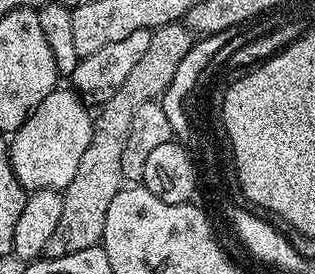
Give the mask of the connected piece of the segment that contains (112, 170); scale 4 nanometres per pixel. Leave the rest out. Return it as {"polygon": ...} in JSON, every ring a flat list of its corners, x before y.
{"polygon":[[181,22,152,29,147,51,140,56,131,74,127,74,123,86,119,86,119,90,115,90,115,94,111,94,111,98,100,105,101,113,96,113,91,146,87,146,79,161,75,178,71,178,63,190,63,214,59,217,59,226,55,226,55,234,51,234,51,239,47,241,44,251,46,257,75,254,79,250,96,248,101,244,111,198,115,198,115,194,119,194,126,183,123,178,123,150,127,147,127,133,131,130,135,110,139,110,143,102,157,100,165,93,167,86,171,86,171,78,175,78,179,62,183,62,183,54,191,50,194,42,193,33]]}

